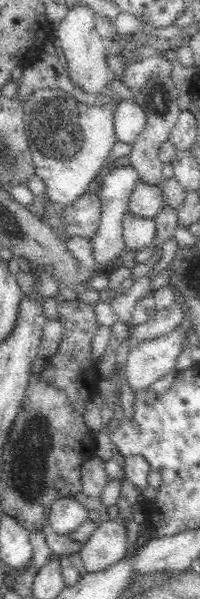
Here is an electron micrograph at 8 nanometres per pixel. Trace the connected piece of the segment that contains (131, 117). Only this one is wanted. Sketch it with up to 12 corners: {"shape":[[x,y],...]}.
{"shape":[[121,100],[111,122],[117,142],[133,144],[145,129],[145,114]]}

